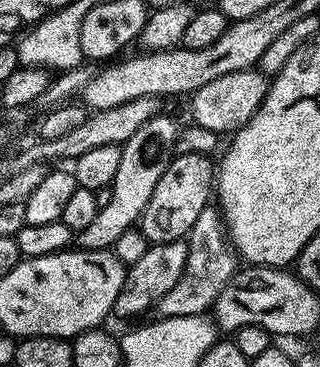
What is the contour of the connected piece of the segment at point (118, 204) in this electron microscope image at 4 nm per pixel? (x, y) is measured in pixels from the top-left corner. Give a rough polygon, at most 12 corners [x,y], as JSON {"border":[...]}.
{"border":[[156,115],[122,146],[112,193],[80,248],[111,249],[137,227],[177,155],[178,124]]}

